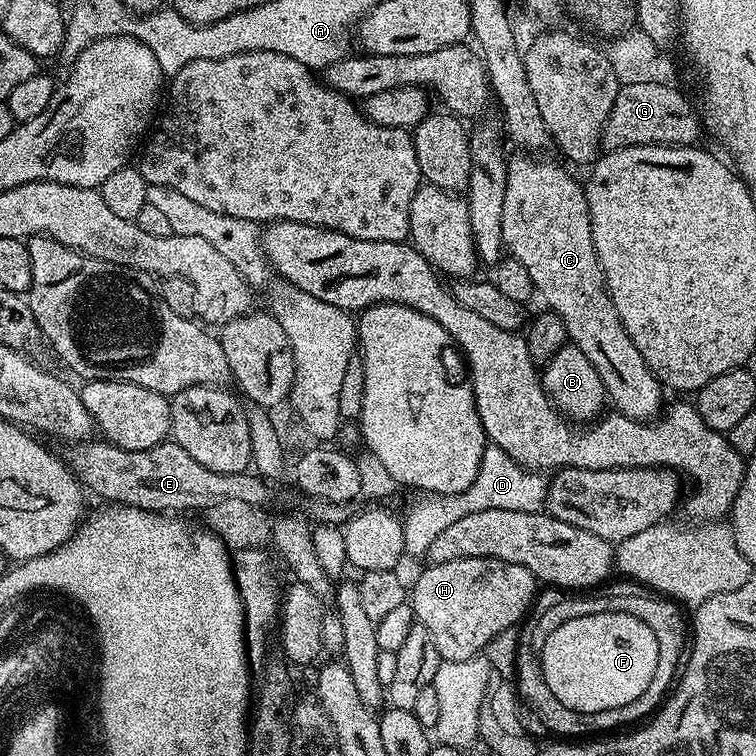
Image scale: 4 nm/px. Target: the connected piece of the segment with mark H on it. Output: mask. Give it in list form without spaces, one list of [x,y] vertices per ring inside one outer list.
[[[462,558],[454,562],[441,564],[429,563],[428,569],[410,588],[410,603],[417,621],[434,634],[434,646],[438,646],[441,660],[465,660],[471,656],[479,656],[484,647],[502,630],[517,627],[520,619],[533,607],[538,581],[522,566],[514,566],[510,562],[491,560],[490,558]]]

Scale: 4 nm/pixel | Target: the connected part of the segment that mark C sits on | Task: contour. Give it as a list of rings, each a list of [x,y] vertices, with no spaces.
[[[516,154],[520,156],[512,156],[508,162],[508,177],[506,178],[506,202],[502,206],[502,238],[504,239],[504,247],[507,255],[511,259],[522,262],[522,266],[526,266],[526,271],[530,273],[533,289],[545,300],[547,307],[554,314],[558,314],[562,318],[562,322],[568,331],[568,339],[571,343],[578,346],[578,350],[582,350],[582,354],[586,354],[586,358],[590,358],[590,366],[594,366],[594,370],[598,370],[598,374],[604,383],[604,391],[607,399],[610,401],[619,415],[630,418],[631,420],[643,420],[652,422],[661,415],[662,405],[665,403],[665,389],[662,387],[660,379],[657,378],[650,370],[650,366],[642,358],[642,354],[638,354],[638,346],[634,346],[634,342],[630,338],[630,334],[626,334],[626,330],[622,326],[622,318],[618,318],[618,310],[614,306],[612,296],[608,292],[607,286],[604,284],[604,275],[600,269],[598,262],[598,254],[594,250],[594,238],[592,237],[592,227],[590,226],[590,214],[588,213],[588,199],[584,193],[585,185],[580,184],[563,168],[563,163],[555,164],[552,160],[535,160],[532,154]]]

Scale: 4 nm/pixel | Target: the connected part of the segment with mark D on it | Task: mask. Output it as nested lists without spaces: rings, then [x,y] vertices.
[[[489,443],[482,454],[482,462],[478,466],[478,478],[474,478],[474,482],[466,490],[462,490],[453,496],[438,496],[435,494],[424,494],[408,508],[408,513],[403,513],[404,522],[404,550],[409,557],[421,556],[427,557],[430,550],[430,542],[434,542],[434,538],[438,538],[438,534],[442,534],[442,530],[446,530],[454,522],[458,522],[458,518],[466,518],[466,514],[478,514],[478,510],[522,510],[523,512],[538,512],[544,508],[546,502],[546,494],[548,493],[548,480],[545,479],[539,471],[523,468],[518,462],[514,462],[514,458],[510,458],[510,454],[506,454],[506,450],[502,450],[498,445]]]

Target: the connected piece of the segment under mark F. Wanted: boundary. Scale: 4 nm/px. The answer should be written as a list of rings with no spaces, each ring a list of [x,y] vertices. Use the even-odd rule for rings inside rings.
[[[599,612],[571,619],[559,626],[558,630],[550,632],[539,648],[540,669],[546,678],[546,686],[550,686],[550,694],[554,694],[562,706],[570,706],[570,710],[575,712],[614,710],[634,702],[634,698],[650,686],[654,670],[658,670],[658,638],[654,638],[654,630],[650,630],[642,618],[625,612]]]

